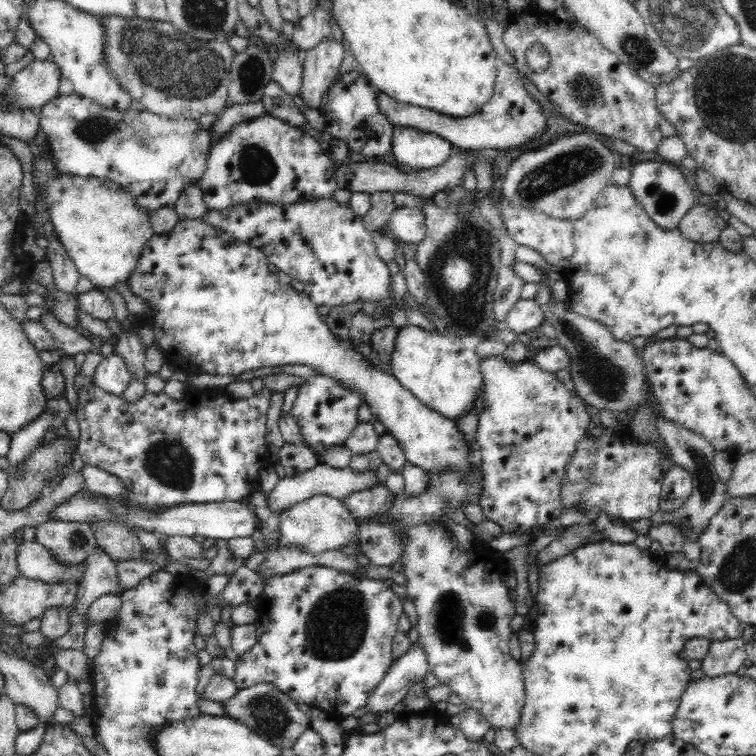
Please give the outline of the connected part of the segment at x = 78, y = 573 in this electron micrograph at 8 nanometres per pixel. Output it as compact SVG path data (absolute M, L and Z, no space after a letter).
M26 542L18 550L21 576L46 584L79 584L86 576L84 563L64 565L52 556L50 550L36 542Z

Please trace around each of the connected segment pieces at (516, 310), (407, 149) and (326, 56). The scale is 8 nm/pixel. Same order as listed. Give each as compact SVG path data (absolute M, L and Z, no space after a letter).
M521 298L508 310L504 328L516 334L528 334L531 330L540 327L544 318L543 310L535 300Z
M398 126L393 130L392 152L396 164L407 164L419 171L444 166L452 158L453 144L448 139L414 126Z
M334 41L320 42L308 50L303 60L302 85L299 91L304 106L319 110L322 100L338 77L345 56L345 48Z

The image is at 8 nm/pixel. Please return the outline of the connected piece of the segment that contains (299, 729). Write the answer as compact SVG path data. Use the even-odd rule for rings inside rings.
M260 682L246 688L238 688L232 698L220 702L220 705L224 709L224 716L248 727L254 734L259 734L282 752L292 750L297 738L306 729L311 728L310 721L298 709L297 703L294 703L287 693L278 690L272 682Z

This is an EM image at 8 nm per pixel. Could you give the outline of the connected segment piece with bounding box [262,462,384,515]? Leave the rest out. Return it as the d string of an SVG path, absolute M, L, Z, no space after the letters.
M318 463L314 468L300 474L285 476L280 479L270 493L267 494L267 507L262 510L263 514L284 513L296 505L300 505L312 496L326 495L336 499L342 504L344 499L352 494L360 494L362 491L372 490L378 485L384 484L378 475L376 468L366 468L360 472L354 472L349 466L346 468L332 468L324 463Z

